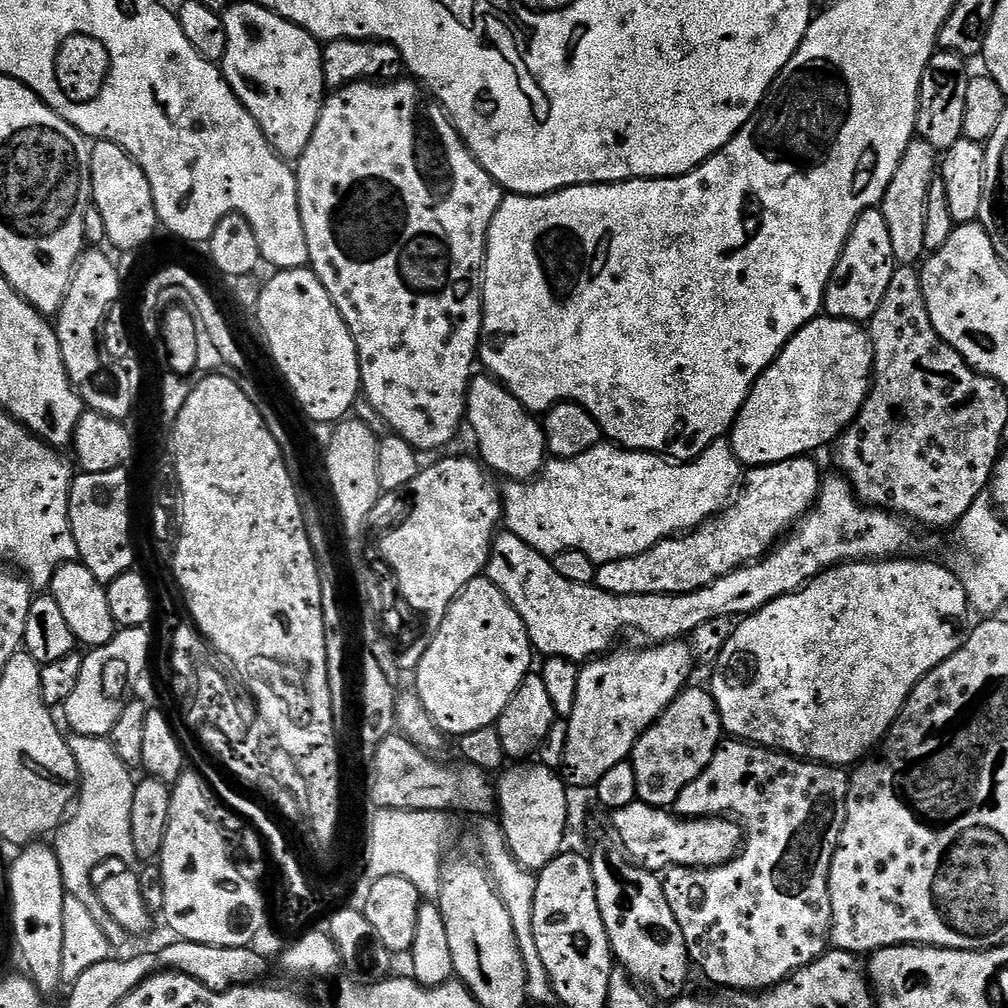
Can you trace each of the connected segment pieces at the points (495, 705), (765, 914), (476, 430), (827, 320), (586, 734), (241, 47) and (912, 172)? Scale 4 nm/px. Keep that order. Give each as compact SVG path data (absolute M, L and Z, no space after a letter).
M481 574L461 590L458 598L454 598L442 626L438 626L432 636L426 654L422 654L419 664L415 665L414 691L441 733L459 738L470 734L470 730L482 730L495 725L510 698L514 698L518 686L522 686L522 682L533 671L532 656L534 649L522 618L514 606L510 606L502 590L498 590L498 586L494 586L487 575Z
M728 738L717 748L714 758L710 758L706 770L702 770L702 774L698 774L698 778L694 778L694 782L690 782L690 786L686 786L686 790L682 790L682 794L678 794L674 805L677 816L685 820L709 816L735 818L746 833L744 846L741 848L739 856L735 856L729 864L720 864L717 868L670 868L662 876L666 902L670 902L670 910L674 910L674 918L678 918L678 926L682 926L682 938L686 938L688 959L695 967L697 964L704 971L704 976L710 983L721 984L719 987L724 990L739 990L745 994L751 994L766 988L773 988L776 984L787 980L792 973L800 968L805 968L807 964L824 955L826 937L832 926L828 879L830 878L832 859L837 846L840 845L840 835L846 822L849 779L849 773L843 767L818 764L815 760L789 756L787 752L777 752L775 748L762 748L759 744L748 743L747 740Z
M473 375L472 382L468 385L466 413L467 427L472 427L476 444L480 447L479 459L485 468L493 473L501 472L508 476L504 478L509 481L532 480L542 471L549 455L544 425L495 376L483 375Z
M821 314L811 320L778 354L776 361L754 382L738 418L732 424L730 443L736 459L748 468L761 468L816 454L823 444L835 445L862 410L872 389L872 339L857 321Z
M683 639L669 640L662 644L652 644L645 652L635 652L628 648L625 652L609 651L595 657L580 668L578 674L578 694L574 694L574 710L566 717L565 754L562 776L573 788L591 789L613 766L625 763L632 755L632 748L640 741L641 734L679 698L689 687L692 676L692 648Z
M254 2L229 3L222 13L226 26L226 54L222 61L225 80L240 104L254 118L260 132L281 158L295 162L310 146L310 134L318 126L318 114L324 105L326 85L322 74L322 44L297 24L291 24L277 12L266 10Z
M914 138L910 146L906 146L906 154L902 154L902 162L898 162L898 170L894 170L894 178L890 178L890 186L882 201L882 211L886 226L890 226L890 243L894 246L897 265L915 265L925 255L926 198L930 194L930 182L937 174L937 149L931 148L924 140Z

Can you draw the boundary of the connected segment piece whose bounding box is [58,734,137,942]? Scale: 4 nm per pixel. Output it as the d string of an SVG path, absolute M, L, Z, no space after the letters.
M68 736L68 745L74 754L80 771L80 791L74 804L74 811L65 819L59 829L60 869L62 882L67 895L78 898L82 906L90 912L90 918L98 922L106 938L113 942L125 939L126 933L110 914L106 914L106 906L98 898L92 875L99 864L107 860L121 860L121 865L132 866L137 863L134 854L134 841L130 838L130 802L134 787L133 769L126 767L122 758L114 750L111 739L102 736Z

